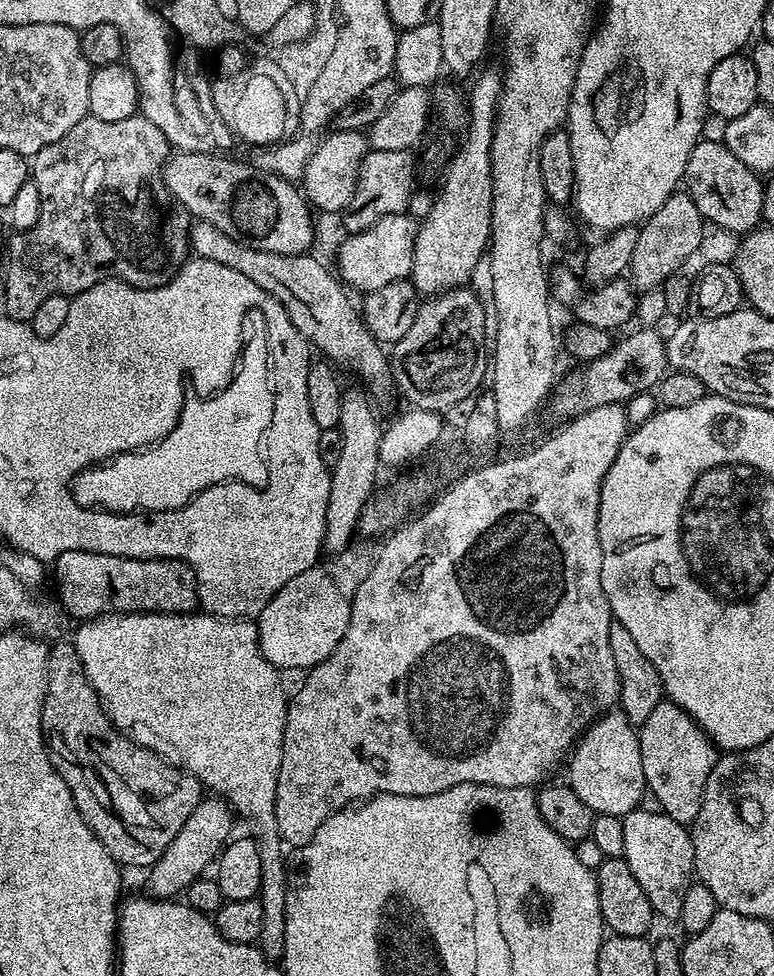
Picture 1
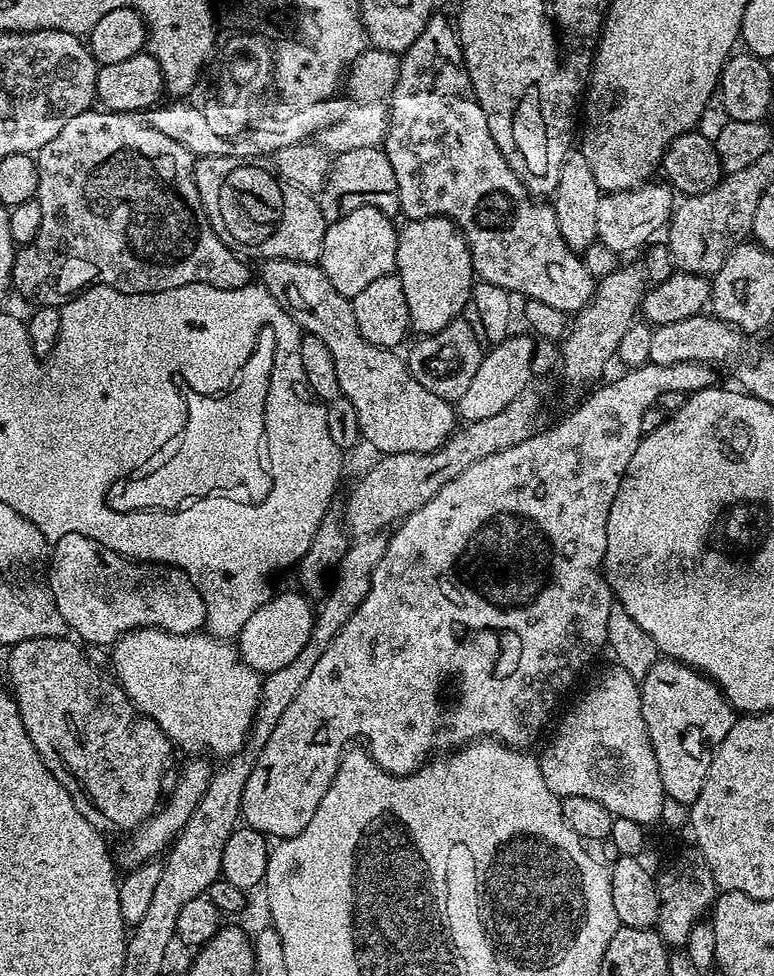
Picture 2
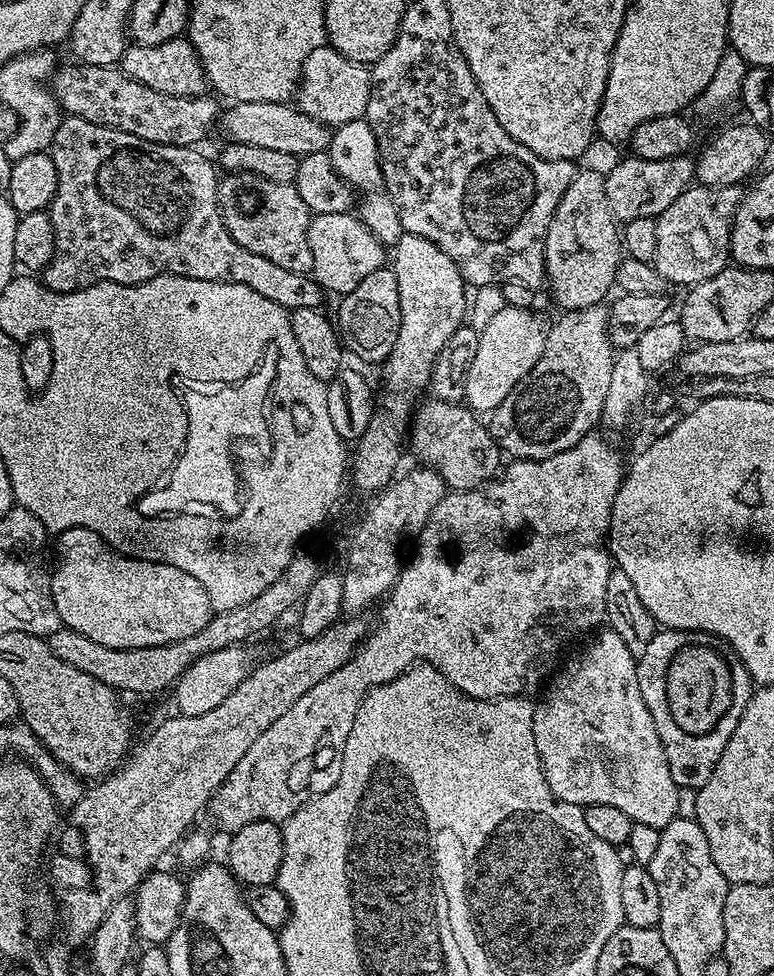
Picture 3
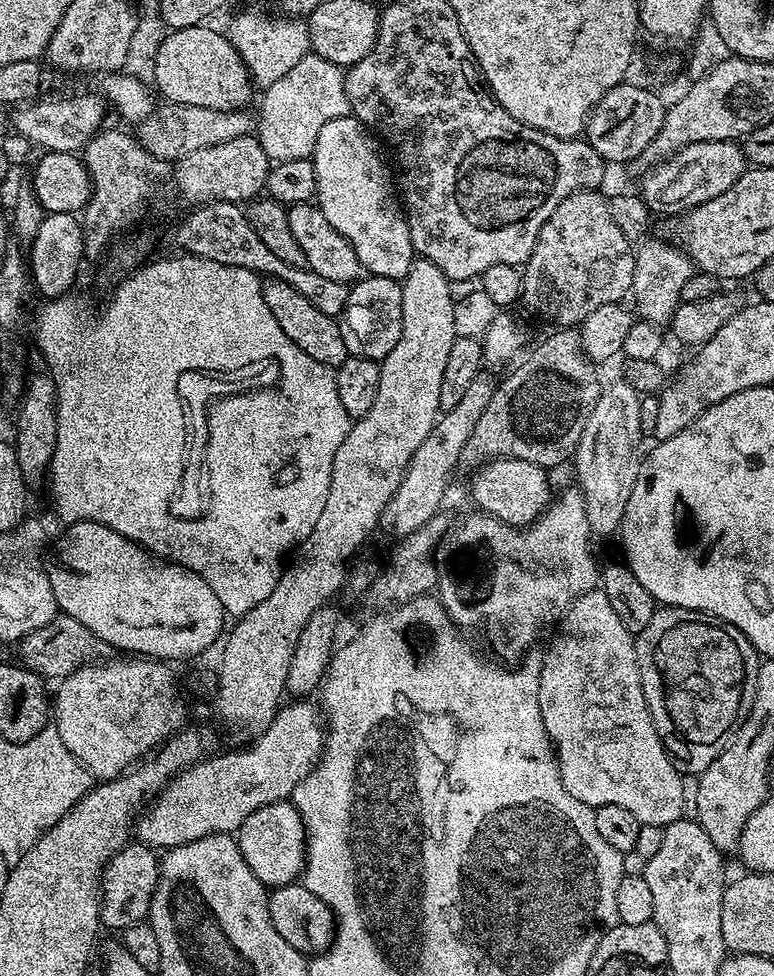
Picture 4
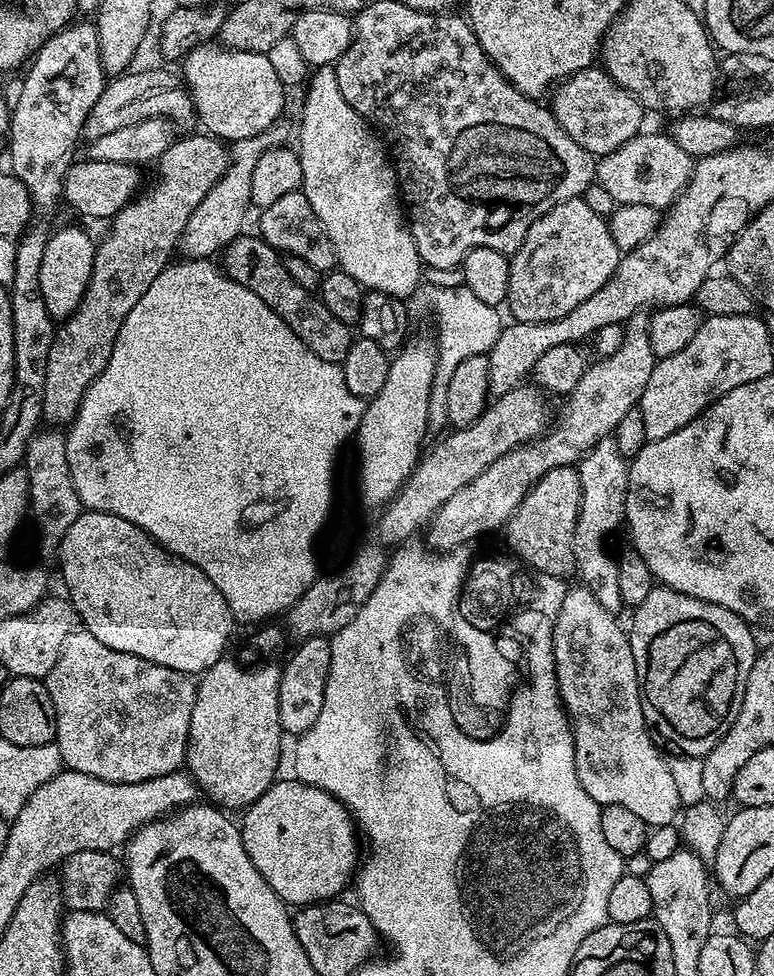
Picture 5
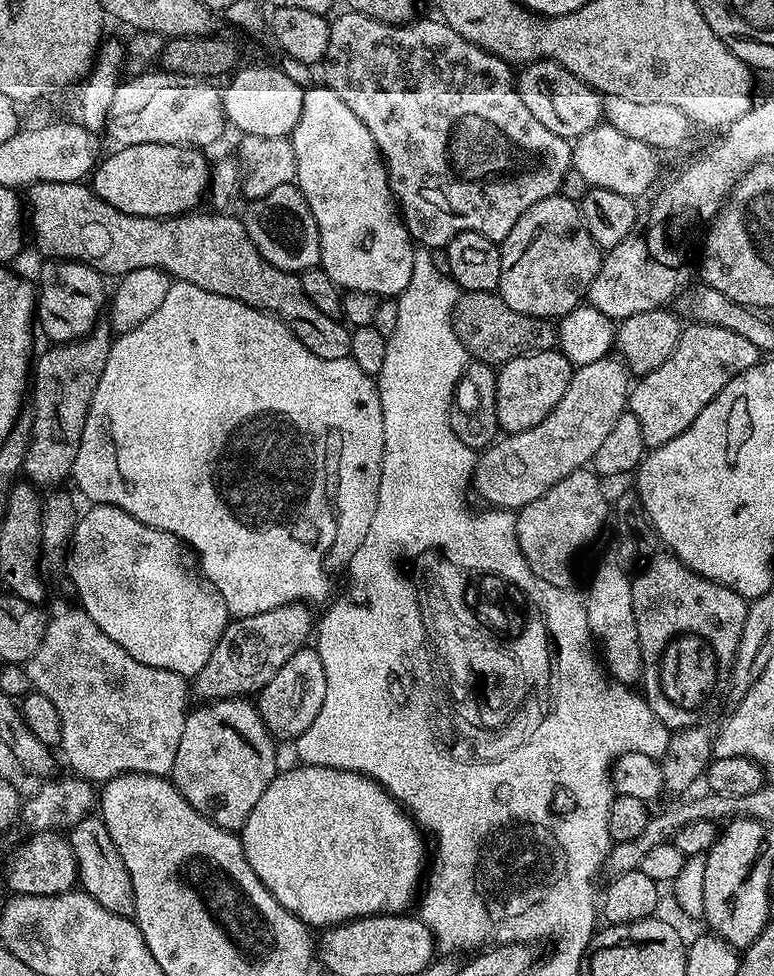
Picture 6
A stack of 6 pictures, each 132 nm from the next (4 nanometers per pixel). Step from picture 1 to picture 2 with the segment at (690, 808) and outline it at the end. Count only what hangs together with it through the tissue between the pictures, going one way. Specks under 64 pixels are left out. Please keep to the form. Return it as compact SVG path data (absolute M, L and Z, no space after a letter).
M657 659L639 685L642 718L654 746L654 758L658 758L664 794L690 806L702 794L702 782L716 747L730 734L734 709L715 680L681 660Z

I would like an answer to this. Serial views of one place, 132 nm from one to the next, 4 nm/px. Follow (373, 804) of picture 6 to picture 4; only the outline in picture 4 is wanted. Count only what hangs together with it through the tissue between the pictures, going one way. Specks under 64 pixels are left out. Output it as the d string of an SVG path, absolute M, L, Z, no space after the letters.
M279 800L270 806L262 806L262 810L254 810L254 814L242 822L235 838L242 850L242 858L246 858L246 866L250 866L250 870L254 870L269 889L281 888L301 879L306 855L304 823L288 800Z

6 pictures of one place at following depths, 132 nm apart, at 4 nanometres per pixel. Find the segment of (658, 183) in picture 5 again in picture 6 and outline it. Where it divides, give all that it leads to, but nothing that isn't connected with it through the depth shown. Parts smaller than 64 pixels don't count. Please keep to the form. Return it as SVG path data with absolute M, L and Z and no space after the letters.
M601 122L595 128L586 130L586 134L576 137L572 144L572 166L575 175L585 180L585 185L614 190L614 194L622 194L633 198L640 195L656 180L656 171L660 164L656 161L657 149L646 146L646 142L638 142L638 138L630 138L622 134L622 130L614 130L607 122Z

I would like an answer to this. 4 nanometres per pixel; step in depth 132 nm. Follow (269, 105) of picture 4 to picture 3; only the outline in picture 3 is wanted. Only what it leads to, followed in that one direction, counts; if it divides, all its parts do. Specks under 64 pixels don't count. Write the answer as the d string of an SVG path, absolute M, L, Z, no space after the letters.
M325 44L312 51L310 58L306 58L302 66L298 85L298 106L306 114L317 118L328 127L335 128L365 117L370 88L371 71L365 65L355 63L338 54L331 45Z

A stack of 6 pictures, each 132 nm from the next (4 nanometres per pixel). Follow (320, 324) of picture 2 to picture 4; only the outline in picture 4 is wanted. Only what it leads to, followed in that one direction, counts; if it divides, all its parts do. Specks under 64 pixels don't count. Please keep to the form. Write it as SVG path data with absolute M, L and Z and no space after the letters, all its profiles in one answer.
M497 456L481 463L475 469L476 477L472 480L472 500L477 504L481 513L496 516L507 524L523 526L539 520L541 514L548 509L548 505L554 499L552 484L548 481L549 469L538 466L534 462L526 462L522 458L510 458L509 456Z

